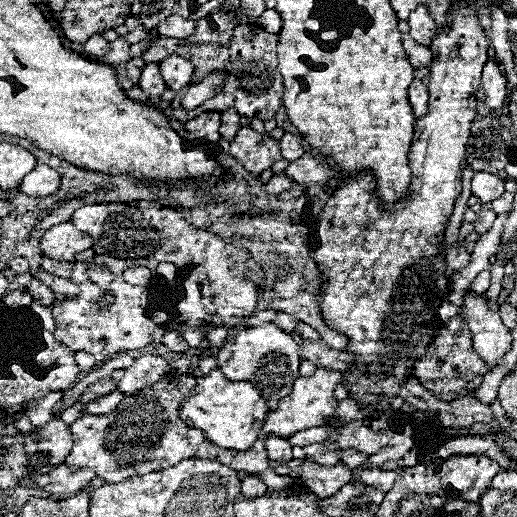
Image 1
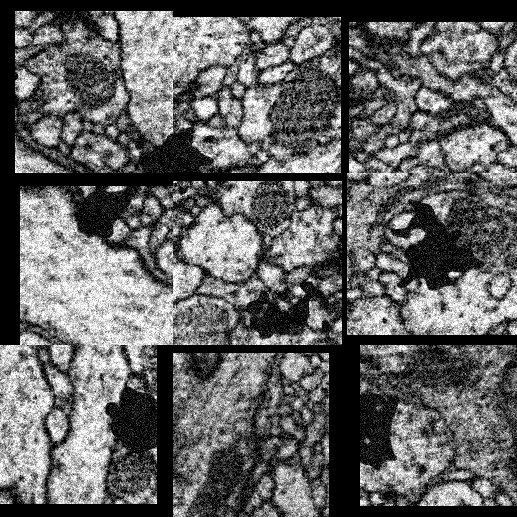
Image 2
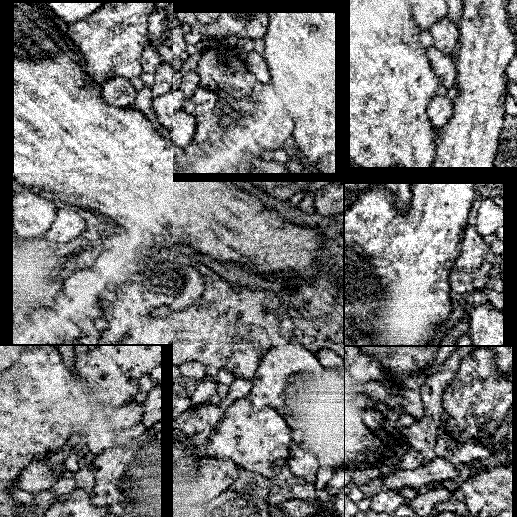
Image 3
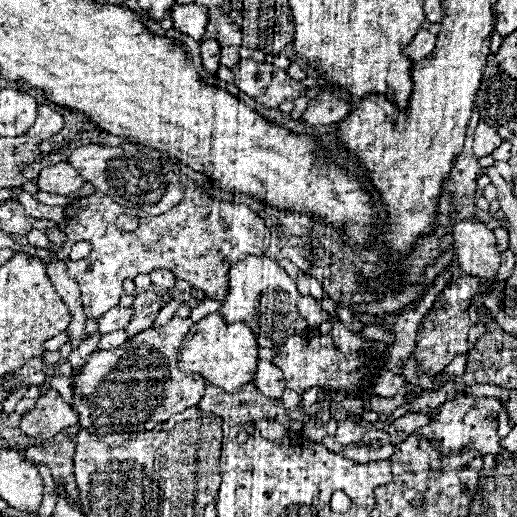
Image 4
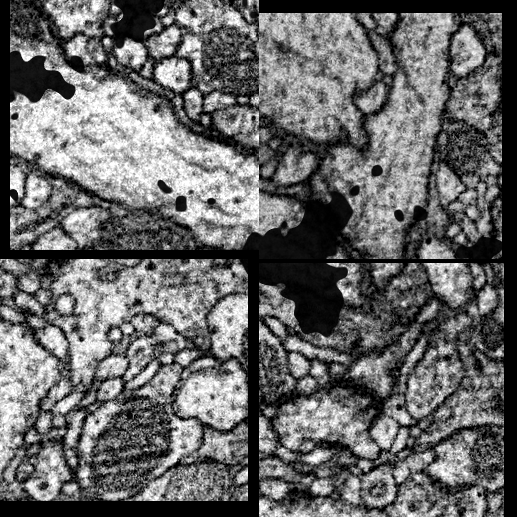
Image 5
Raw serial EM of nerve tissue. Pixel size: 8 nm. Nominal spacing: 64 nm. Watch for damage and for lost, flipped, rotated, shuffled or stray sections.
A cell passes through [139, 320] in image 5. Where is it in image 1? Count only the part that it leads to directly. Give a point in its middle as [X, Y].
[173, 339]

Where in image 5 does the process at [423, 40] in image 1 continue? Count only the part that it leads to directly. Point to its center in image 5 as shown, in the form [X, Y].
[386, 19]

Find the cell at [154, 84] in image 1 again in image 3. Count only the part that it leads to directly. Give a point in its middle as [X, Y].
[168, 106]

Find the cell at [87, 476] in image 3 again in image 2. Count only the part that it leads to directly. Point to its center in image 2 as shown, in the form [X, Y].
[230, 108]

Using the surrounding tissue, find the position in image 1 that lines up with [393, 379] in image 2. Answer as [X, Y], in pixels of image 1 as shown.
[205, 218]

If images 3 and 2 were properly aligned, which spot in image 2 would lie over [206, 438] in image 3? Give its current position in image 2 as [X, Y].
[175, 241]

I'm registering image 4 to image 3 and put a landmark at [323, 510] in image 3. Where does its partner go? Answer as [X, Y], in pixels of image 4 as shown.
[287, 432]

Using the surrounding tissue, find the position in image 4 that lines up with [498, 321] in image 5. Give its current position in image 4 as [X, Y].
[515, 286]

